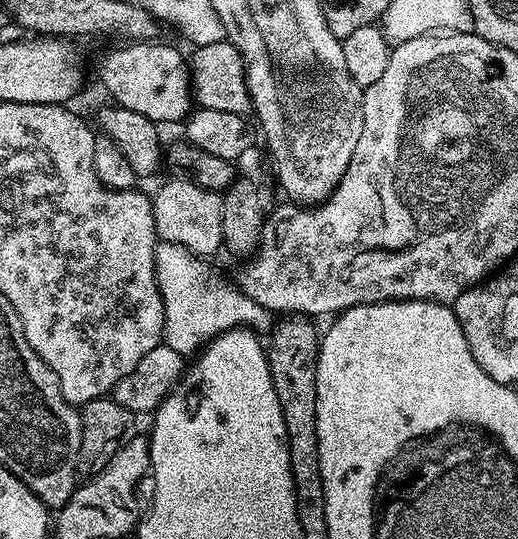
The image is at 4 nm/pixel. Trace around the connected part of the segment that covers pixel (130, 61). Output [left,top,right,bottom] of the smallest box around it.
[101,43,195,125]

